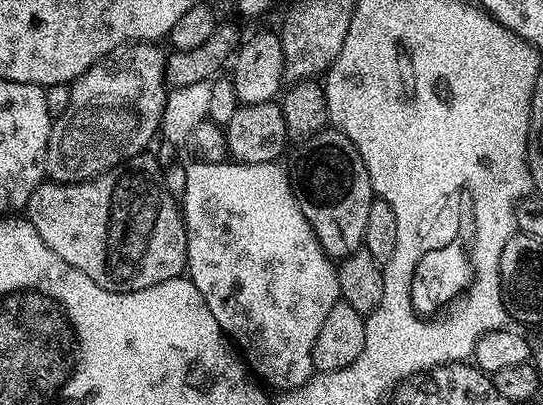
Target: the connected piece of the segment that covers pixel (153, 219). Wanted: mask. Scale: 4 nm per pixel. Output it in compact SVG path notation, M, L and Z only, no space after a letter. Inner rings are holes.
M118 167L112 171L106 171L94 178L91 183L42 183L37 190L29 197L29 201L24 207L24 216L35 227L39 239L52 251L63 263L67 263L73 269L78 269L91 283L103 287L112 293L134 293L140 289L151 287L155 283L163 283L172 277L182 276L186 272L187 266L187 235L185 234L185 223L181 216L178 202L174 194L163 183L163 173L160 169L129 169L133 167Z

